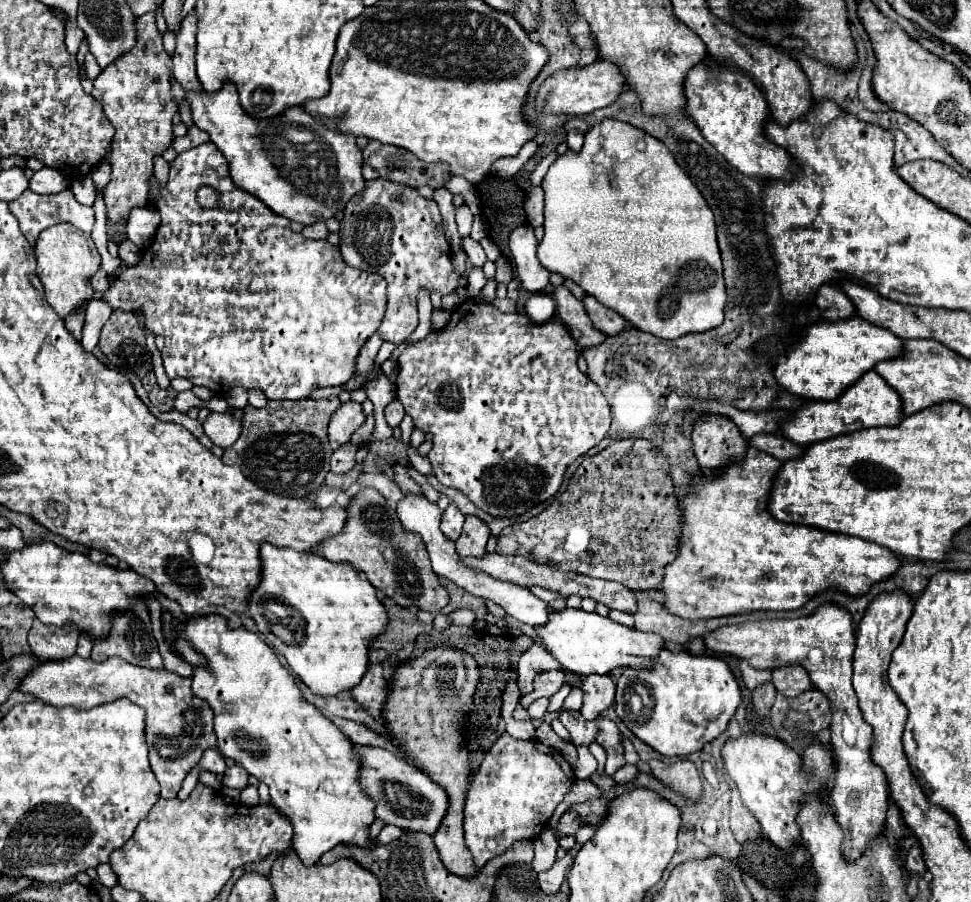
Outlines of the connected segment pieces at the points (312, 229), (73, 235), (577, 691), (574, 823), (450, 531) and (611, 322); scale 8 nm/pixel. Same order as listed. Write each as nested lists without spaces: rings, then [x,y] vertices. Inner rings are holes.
[[[315,222],[315,226],[305,226],[301,232],[305,238],[327,238],[327,228],[323,222]]]
[[[55,224],[43,230],[43,234],[39,234],[35,242],[35,258],[37,276],[45,288],[45,298],[59,316],[71,314],[83,300],[93,294],[89,280],[99,270],[101,256],[89,234],[73,232],[71,224]]]
[[[573,686],[573,690],[569,692],[569,696],[565,698],[563,710],[581,710],[581,702],[583,702],[583,690],[579,686]]]
[[[569,810],[569,812],[565,812],[565,814],[561,816],[561,822],[559,822],[557,832],[559,832],[561,836],[565,836],[565,834],[575,834],[579,826],[581,826],[581,818],[577,816],[577,812]]]
[[[451,502],[447,506],[447,510],[443,512],[443,518],[441,518],[441,532],[451,538],[451,540],[457,540],[459,534],[461,534],[461,528],[463,528],[463,520],[465,516],[461,514],[461,510]]]
[[[585,294],[583,296],[583,304],[585,304],[585,310],[591,318],[591,322],[595,324],[597,330],[601,330],[603,334],[619,334],[621,330],[625,330],[629,324],[625,318],[621,318],[615,310],[603,306],[599,300],[595,300],[591,294]]]

